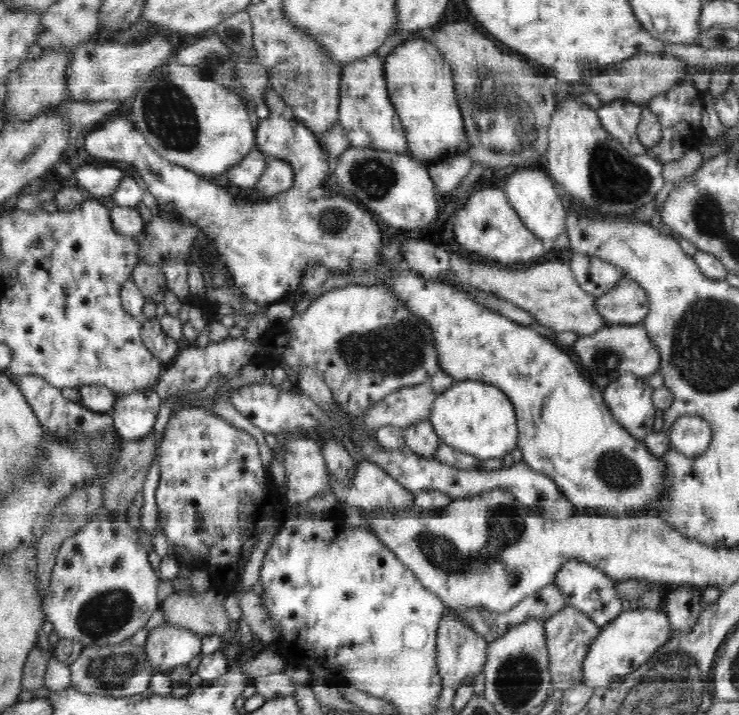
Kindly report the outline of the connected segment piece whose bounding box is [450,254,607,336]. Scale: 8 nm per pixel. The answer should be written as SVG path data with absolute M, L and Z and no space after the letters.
M450 256L450 270L454 273L454 281L458 285L466 285L468 289L479 290L487 296L496 296L499 300L511 302L523 308L537 319L537 324L557 332L574 332L577 335L591 335L602 330L607 324L596 309L596 297L580 289L572 272L568 258L560 262L542 262L528 270L498 270L484 264L474 264L462 256Z

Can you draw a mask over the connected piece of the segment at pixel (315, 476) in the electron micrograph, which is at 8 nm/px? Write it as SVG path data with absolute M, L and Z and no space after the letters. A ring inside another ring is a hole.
M298 436L285 442L283 464L287 476L287 501L304 504L309 498L324 494L331 489L330 472L325 467L317 440Z

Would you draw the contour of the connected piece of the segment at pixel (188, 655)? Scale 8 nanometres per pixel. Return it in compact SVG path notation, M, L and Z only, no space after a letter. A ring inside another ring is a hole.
M164 623L148 631L145 644L147 660L157 672L170 674L176 666L188 666L202 652L201 642L196 633Z

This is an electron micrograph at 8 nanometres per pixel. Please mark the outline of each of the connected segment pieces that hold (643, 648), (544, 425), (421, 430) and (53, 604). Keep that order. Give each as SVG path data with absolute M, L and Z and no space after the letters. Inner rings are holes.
M656 609L623 610L610 624L601 628L600 636L594 640L589 656L584 662L584 682L591 687L606 688L626 678L632 670L637 670L649 662L655 654L672 640L674 628L664 611Z
M400 270L392 280L392 286L396 290L396 297L418 317L422 317L430 327L432 327L432 335L434 335L434 348L435 356L440 363L440 371L444 375L451 378L456 383L462 381L476 381L484 382L486 385L496 386L502 393L506 394L506 397L512 402L514 411L517 417L518 427L518 444L522 451L522 462L525 462L531 469L534 469L536 473L542 473L542 476L550 477L554 484L558 485L559 492L562 492L563 496L566 496L566 500L570 501L574 507L574 514L586 517L598 517L598 516L614 516L623 517L626 515L638 515L642 512L643 508L651 504L658 512L660 506L659 498L661 497L661 483L662 478L662 458L658 459L654 454L651 454L643 441L636 441L630 434L626 433L619 426L615 418L612 417L611 411L607 409L607 405L604 402L603 394L600 394L598 390L586 380L584 374L580 374L576 362L566 354L562 352L560 348L556 348L552 344L552 340L546 337L540 336L538 332L532 327L519 325L517 322L506 318L505 315L498 314L497 311L490 310L484 303L477 301L473 295L466 294L465 291L460 291L456 286L452 286L449 283L440 282L438 280L428 280L428 278L422 277L415 270Z
M430 416L418 423L410 424L404 429L405 442L412 453L427 459L434 459L440 438L436 435L433 424L430 423Z
M98 516L61 544L43 601L45 616L60 639L77 640L82 647L117 645L146 626L160 605L156 599L160 578L148 561L149 552L140 542L139 530L132 528L126 520L108 520Z

